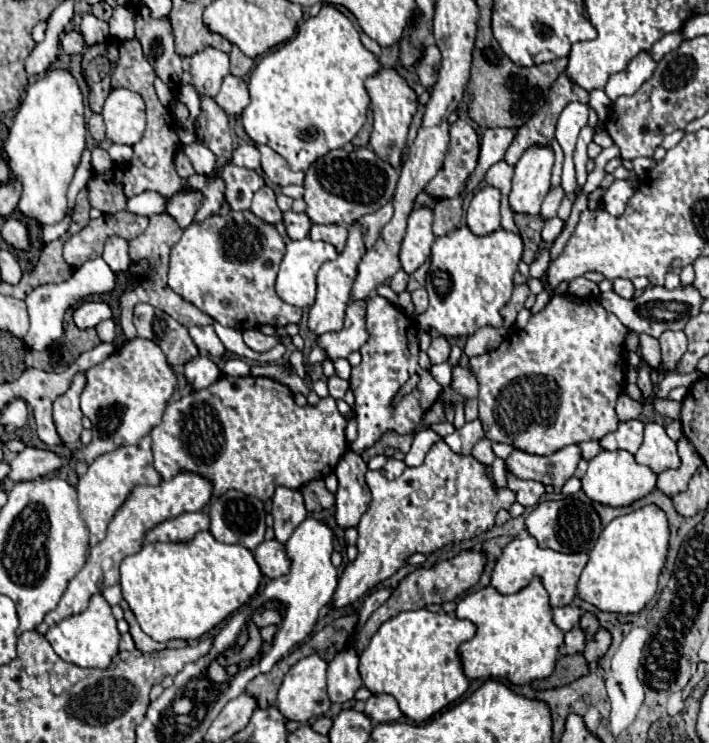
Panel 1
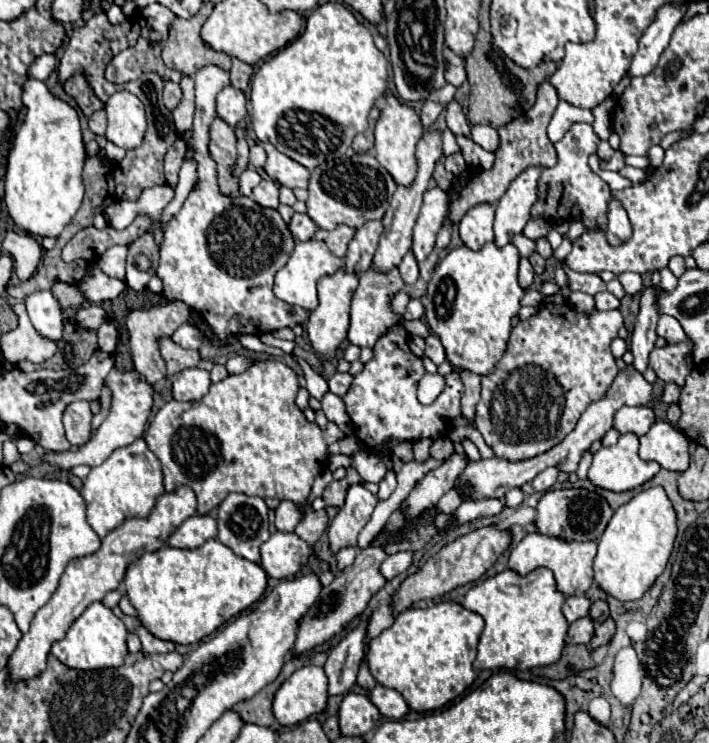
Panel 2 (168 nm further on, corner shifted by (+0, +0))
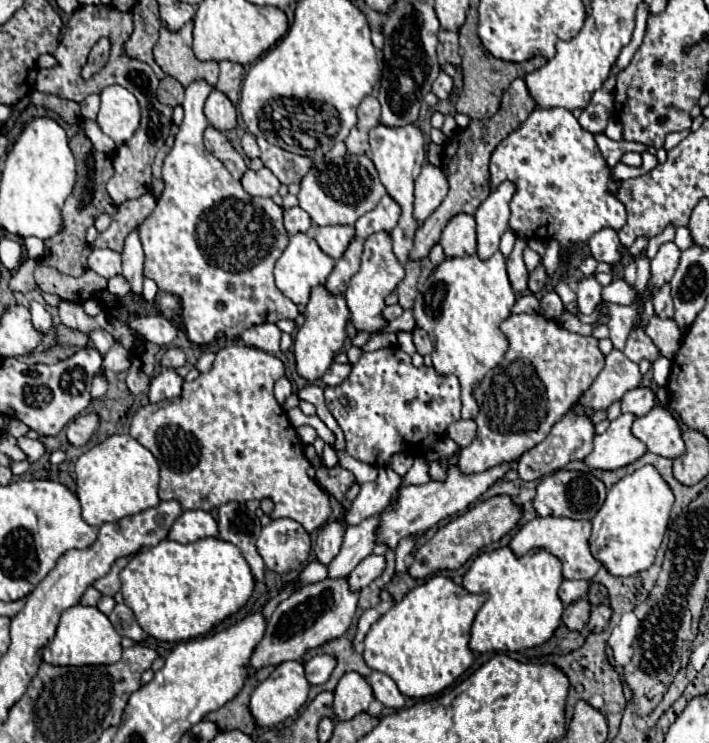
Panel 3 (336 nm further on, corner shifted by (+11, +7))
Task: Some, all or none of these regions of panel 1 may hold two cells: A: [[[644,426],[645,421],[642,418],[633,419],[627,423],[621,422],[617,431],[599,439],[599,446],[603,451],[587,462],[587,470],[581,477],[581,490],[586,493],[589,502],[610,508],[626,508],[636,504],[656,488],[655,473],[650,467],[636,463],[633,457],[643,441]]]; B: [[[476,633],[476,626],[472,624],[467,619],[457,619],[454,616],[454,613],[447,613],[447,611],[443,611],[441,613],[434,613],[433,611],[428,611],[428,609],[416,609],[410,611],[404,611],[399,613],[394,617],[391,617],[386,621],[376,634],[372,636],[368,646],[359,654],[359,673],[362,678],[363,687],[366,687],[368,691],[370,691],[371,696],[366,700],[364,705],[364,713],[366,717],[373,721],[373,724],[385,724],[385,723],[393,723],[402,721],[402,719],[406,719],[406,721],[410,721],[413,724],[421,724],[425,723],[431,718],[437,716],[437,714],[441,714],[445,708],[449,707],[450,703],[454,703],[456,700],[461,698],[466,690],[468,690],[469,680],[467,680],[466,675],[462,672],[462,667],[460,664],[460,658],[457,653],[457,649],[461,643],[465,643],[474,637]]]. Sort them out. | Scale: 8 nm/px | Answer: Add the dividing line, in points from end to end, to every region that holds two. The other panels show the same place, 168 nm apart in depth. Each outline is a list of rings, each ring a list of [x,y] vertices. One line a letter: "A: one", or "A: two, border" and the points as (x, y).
A: two, border (603, 451), (623, 449), (633, 455)
B: two, border (371, 695), (389, 694), (397, 703), (404, 718)

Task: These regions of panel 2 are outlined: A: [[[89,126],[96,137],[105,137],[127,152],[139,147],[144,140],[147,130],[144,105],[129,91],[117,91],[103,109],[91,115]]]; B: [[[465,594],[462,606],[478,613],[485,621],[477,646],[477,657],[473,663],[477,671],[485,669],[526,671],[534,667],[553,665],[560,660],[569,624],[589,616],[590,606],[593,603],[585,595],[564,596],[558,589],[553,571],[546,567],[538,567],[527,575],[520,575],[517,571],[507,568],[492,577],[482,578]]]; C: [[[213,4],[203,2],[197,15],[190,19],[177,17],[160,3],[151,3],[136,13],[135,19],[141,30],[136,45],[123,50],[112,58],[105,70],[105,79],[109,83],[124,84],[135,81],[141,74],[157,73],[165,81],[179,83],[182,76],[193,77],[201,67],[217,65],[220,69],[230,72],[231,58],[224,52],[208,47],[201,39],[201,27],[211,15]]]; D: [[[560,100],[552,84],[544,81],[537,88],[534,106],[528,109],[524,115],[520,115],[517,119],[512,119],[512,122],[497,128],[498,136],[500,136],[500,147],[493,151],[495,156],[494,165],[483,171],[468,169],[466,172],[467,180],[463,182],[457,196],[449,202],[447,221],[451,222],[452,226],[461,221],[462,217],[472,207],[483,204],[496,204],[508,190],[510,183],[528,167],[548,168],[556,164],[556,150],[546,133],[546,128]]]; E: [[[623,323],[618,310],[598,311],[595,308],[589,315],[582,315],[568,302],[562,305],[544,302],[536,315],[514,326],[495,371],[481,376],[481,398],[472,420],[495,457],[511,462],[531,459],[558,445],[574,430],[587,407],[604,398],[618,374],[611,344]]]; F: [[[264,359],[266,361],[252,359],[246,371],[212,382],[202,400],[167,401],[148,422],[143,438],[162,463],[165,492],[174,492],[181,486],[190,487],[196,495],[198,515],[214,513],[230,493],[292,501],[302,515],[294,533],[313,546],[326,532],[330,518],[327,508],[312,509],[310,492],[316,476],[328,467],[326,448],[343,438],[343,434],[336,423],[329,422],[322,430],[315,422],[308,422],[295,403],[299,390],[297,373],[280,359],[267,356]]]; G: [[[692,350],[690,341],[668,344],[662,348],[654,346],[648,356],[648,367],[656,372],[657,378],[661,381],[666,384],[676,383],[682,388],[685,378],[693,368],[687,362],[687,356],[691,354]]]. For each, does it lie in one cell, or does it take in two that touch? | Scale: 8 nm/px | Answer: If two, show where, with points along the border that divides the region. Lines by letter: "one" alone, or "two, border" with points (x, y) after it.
A: two, border (103, 107), (106, 113), (104, 136)
B: two, border (567, 596), (561, 606), (561, 610), (569, 623)
C: two, border (175, 16), (160, 55), (170, 68), (178, 70), (183, 75)
D: one
E: one
F: one
G: one

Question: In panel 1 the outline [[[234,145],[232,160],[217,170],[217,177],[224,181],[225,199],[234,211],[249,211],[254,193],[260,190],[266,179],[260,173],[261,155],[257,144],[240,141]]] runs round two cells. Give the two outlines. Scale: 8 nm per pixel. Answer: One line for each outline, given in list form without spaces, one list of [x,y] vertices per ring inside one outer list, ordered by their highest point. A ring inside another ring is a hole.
[[[240,141],[234,145],[231,163],[237,167],[244,167],[253,171],[261,170],[261,155],[258,152],[257,144],[251,145],[248,142]]]
[[[231,162],[217,170],[217,177],[224,181],[229,207],[239,212],[249,211],[254,193],[266,184],[262,173],[237,167]]]

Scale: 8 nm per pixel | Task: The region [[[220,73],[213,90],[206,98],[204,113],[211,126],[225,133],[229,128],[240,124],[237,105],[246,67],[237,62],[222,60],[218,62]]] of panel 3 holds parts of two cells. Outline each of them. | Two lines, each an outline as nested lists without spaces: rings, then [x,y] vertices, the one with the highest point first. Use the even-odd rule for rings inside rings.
[[[222,60],[218,63],[220,73],[214,87],[225,93],[233,105],[237,106],[240,102],[240,90],[246,67],[230,60]]]
[[[213,87],[206,98],[204,113],[211,126],[225,133],[229,133],[229,128],[235,128],[235,124],[240,124],[237,106],[217,88]]]

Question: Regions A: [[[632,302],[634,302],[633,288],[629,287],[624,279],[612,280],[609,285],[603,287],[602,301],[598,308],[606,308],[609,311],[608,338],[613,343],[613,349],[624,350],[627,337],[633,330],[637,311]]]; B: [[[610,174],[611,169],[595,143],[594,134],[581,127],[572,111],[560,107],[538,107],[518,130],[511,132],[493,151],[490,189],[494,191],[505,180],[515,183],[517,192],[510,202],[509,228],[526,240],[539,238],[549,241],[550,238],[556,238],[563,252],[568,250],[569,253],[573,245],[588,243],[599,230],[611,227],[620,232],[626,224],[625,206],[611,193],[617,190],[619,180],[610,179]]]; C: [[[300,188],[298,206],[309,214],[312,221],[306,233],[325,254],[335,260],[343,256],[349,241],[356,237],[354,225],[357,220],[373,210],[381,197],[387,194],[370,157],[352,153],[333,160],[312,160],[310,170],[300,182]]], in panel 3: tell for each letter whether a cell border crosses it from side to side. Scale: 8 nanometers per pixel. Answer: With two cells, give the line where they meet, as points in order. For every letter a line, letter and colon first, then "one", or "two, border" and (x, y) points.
A: two, border (602, 301), (617, 303), (631, 305)
B: one
C: two, border (312, 223), (319, 225), (339, 223), (353, 226)

